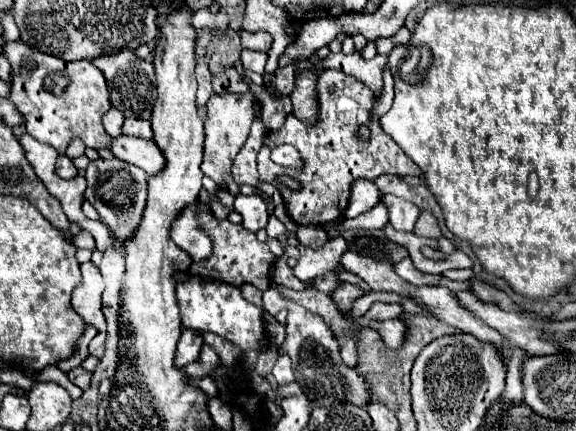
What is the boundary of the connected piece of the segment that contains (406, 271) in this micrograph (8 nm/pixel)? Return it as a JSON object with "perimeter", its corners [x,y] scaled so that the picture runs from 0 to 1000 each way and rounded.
{"perimeter":[[[696,601],[689,615],[686,615],[686,633],[693,633],[696,647],[703,647],[707,657],[720,666],[734,666],[734,661],[776,661],[776,671],[783,671],[790,680],[790,666],[800,666],[800,675],[807,675],[814,666],[814,652],[804,652],[804,657],[786,657],[786,652],[776,652],[769,647],[766,638],[755,643],[755,638],[734,638],[731,629],[724,629],[714,610],[714,601]]]}

